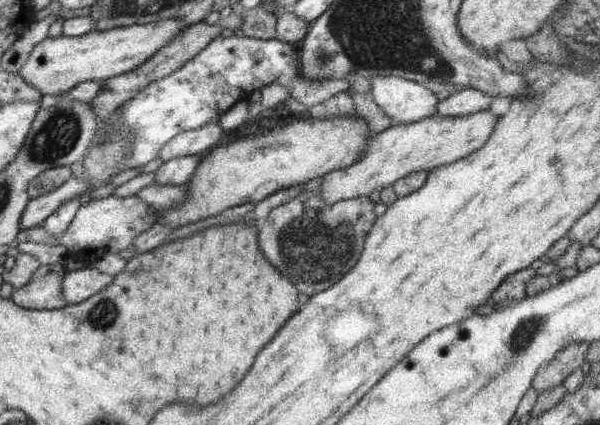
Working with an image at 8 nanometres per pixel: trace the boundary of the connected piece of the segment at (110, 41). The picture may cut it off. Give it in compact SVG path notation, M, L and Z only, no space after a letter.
M175 16L146 24L117 26L101 31L91 31L77 37L47 36L33 46L25 64L17 72L42 96L61 95L78 83L104 80L136 69L153 53L165 47L186 28Z

